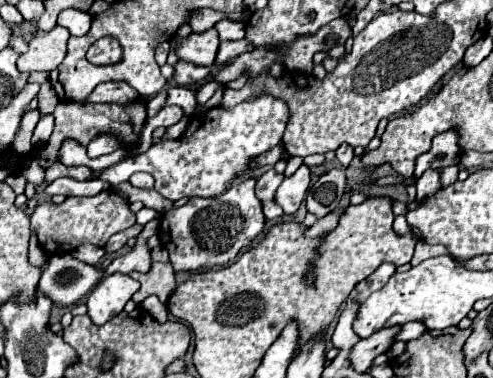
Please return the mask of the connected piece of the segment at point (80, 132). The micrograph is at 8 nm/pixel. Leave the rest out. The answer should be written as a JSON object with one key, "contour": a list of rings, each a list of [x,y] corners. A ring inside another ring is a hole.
{"contour":[[[61,101],[53,113],[55,117],[55,131],[51,133],[49,141],[41,147],[37,147],[37,161],[41,167],[49,167],[51,163],[59,161],[59,147],[63,145],[65,139],[75,139],[77,143],[89,143],[95,135],[99,133],[113,133],[117,135],[123,143],[127,145],[133,145],[139,131],[141,131],[141,125],[145,123],[147,119],[146,104],[141,101],[133,101],[129,105],[79,105],[79,103],[71,103],[71,101]],[[125,135],[125,137],[121,137]]]}

